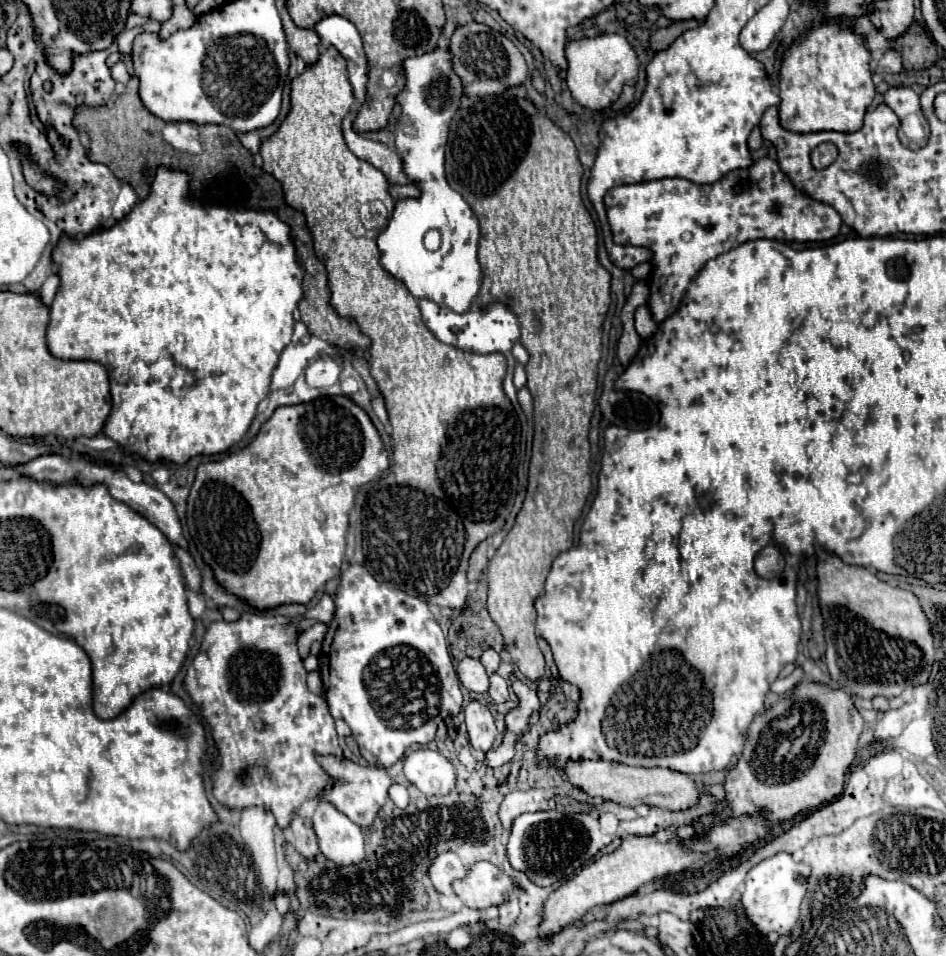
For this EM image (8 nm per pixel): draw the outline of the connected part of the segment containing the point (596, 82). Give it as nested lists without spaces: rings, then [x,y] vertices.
[[[604,33],[598,37],[584,37],[578,41],[570,41],[566,45],[568,59],[568,77],[566,85],[572,97],[586,109],[606,109],[610,107],[624,85],[636,85],[638,81],[638,55],[626,37],[618,33]]]

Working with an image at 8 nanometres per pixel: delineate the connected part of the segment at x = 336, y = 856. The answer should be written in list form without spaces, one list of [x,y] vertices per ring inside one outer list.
[[[320,801],[314,811],[314,831],[320,851],[338,867],[358,865],[364,859],[364,833],[336,807]]]

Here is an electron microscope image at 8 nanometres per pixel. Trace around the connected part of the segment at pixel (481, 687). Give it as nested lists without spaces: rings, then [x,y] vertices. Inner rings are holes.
[[[462,659],[456,667],[456,673],[462,681],[462,685],[470,691],[470,693],[486,693],[488,691],[488,673],[484,669],[484,665],[478,659]]]

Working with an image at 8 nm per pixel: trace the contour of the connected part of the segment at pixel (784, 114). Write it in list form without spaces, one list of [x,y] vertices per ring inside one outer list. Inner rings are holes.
[[[832,19],[830,23],[822,23],[806,33],[806,37],[794,41],[794,45],[786,51],[782,69],[780,69],[780,123],[784,129],[794,133],[818,133],[818,131],[842,131],[852,133],[860,129],[864,121],[864,113],[874,99],[874,83],[872,71],[868,67],[870,51],[866,49],[866,41],[852,31],[852,27],[838,25],[840,19]]]

